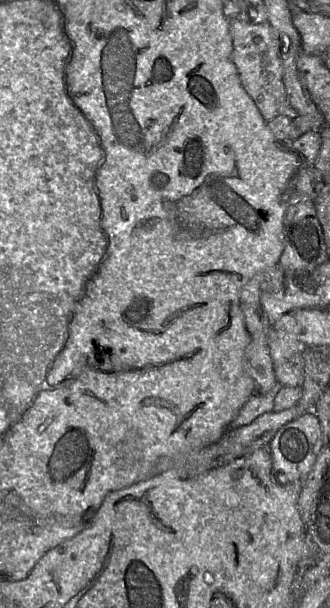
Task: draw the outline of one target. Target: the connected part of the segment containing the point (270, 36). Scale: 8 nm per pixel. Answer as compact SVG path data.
M238 17L228 18L233 41L232 60L245 91L252 98L262 117L267 122L278 114L294 119L297 113L291 106L287 105L280 39L277 31L269 21L253 24L241 21Z

